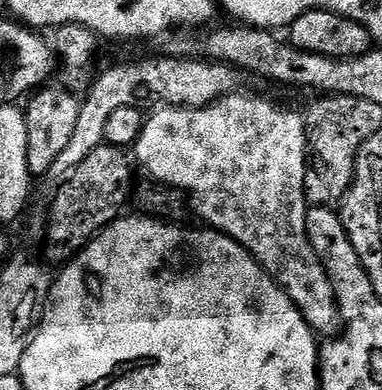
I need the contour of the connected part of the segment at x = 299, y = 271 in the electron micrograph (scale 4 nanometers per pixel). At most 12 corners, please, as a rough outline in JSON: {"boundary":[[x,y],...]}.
{"boundary":[[267,97],[156,108],[133,144],[341,329],[307,234],[307,126]]}

